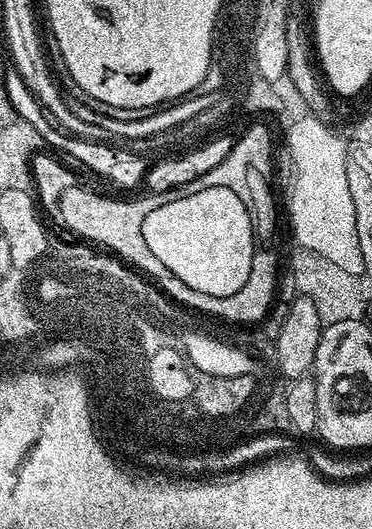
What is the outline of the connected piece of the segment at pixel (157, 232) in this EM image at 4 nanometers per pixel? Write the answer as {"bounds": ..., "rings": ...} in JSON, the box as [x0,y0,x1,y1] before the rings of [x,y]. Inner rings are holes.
{"bounds":[146,189,256,299],"rings":[[[198,189],[194,199],[182,199],[182,203],[154,211],[146,219],[146,239],[150,239],[154,255],[174,267],[180,281],[209,297],[229,299],[252,278],[256,267],[254,227],[246,203],[238,203],[230,191]]]}

